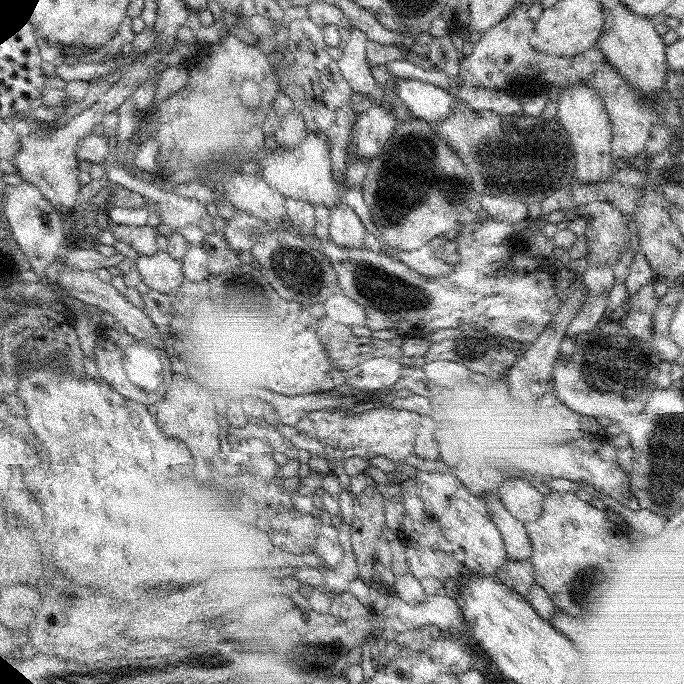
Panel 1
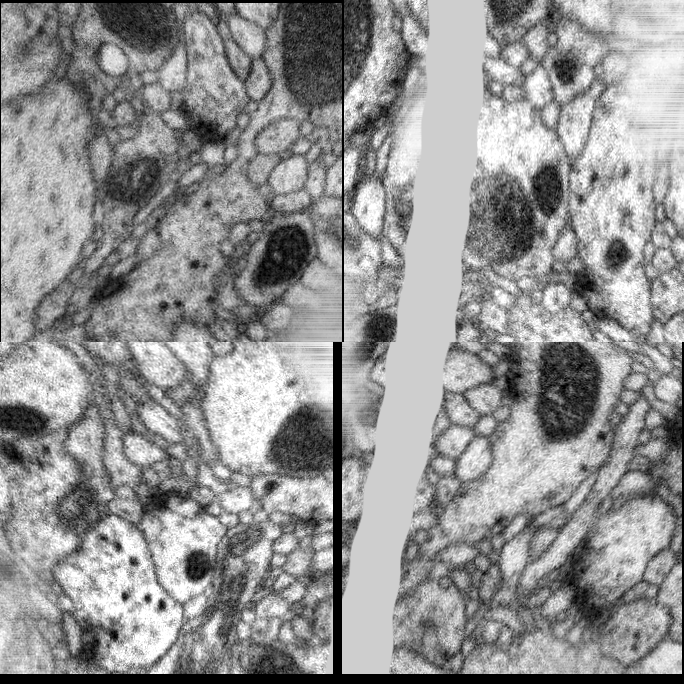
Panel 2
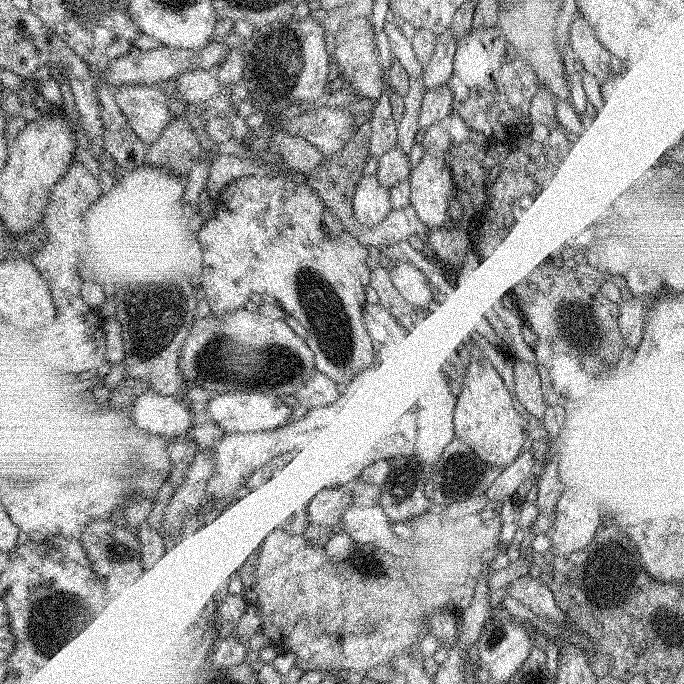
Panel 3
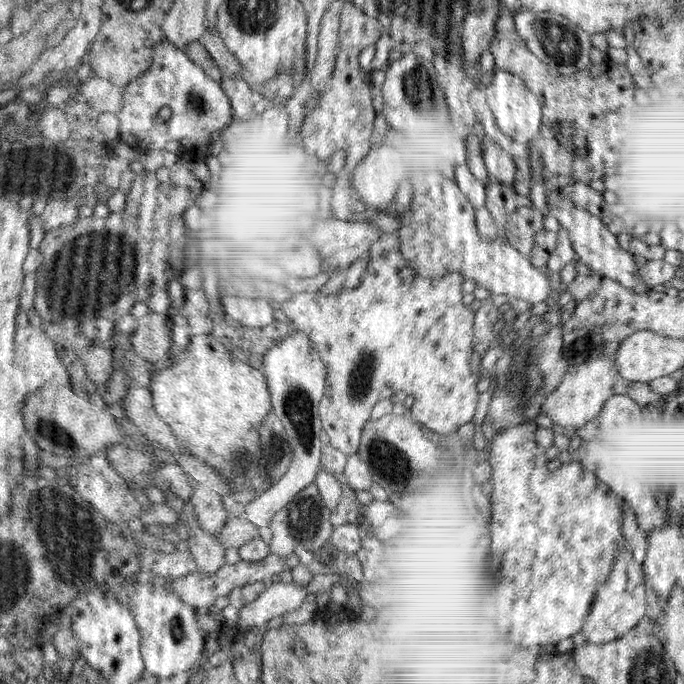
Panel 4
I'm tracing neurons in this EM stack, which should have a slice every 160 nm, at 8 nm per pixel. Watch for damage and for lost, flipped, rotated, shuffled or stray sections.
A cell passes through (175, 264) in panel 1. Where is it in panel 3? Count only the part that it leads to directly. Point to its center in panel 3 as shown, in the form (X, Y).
(486, 535)

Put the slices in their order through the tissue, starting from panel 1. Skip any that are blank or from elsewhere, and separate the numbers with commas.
1, 3, 4, 2

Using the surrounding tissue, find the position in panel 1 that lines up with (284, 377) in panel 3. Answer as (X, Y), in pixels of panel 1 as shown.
(371, 214)

